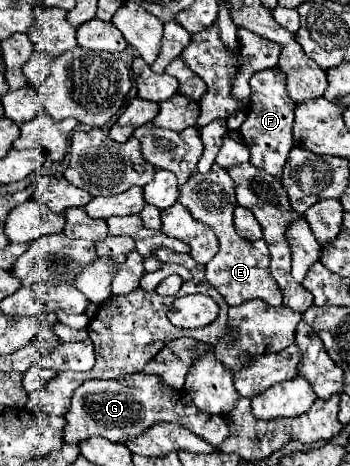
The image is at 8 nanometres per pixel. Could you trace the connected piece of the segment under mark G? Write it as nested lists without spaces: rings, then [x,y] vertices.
[[[130,374],[114,380],[86,380],[72,394],[72,406],[68,410],[64,426],[64,442],[78,444],[82,438],[102,436],[112,442],[126,442],[138,438],[148,426],[156,422],[178,422],[204,442],[218,448],[228,434],[228,426],[222,416],[200,412],[186,392],[166,390],[158,378],[148,374]]]

